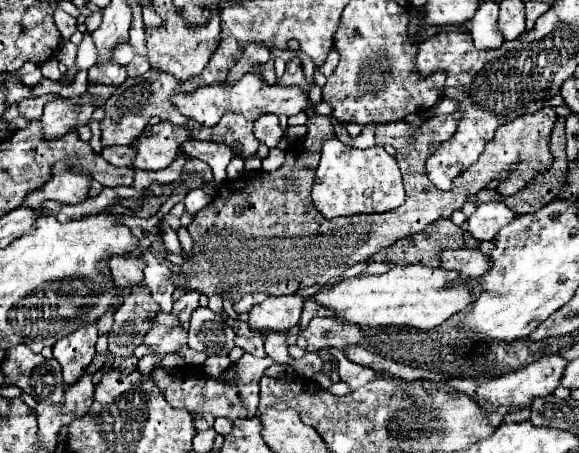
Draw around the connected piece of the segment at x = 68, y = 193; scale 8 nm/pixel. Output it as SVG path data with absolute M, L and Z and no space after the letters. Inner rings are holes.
M70 159L58 163L54 167L52 179L38 191L32 191L30 195L26 195L26 201L22 203L22 207L32 209L36 215L40 215L44 209L44 201L50 201L50 199L64 205L82 203L88 197L88 187L92 177L72 171L70 163L72 163Z

